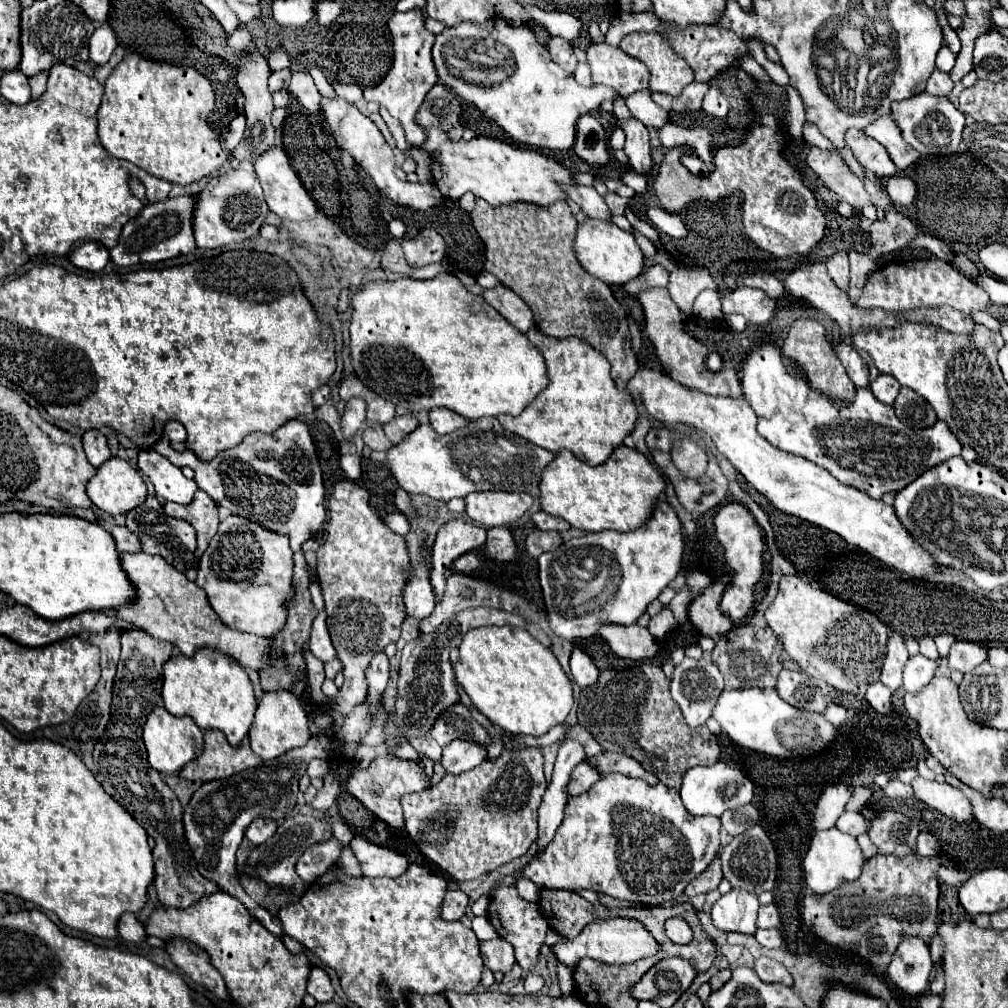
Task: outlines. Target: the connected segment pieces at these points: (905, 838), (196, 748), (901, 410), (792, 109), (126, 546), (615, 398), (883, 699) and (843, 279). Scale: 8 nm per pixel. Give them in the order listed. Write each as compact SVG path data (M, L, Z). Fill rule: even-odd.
M886 811L876 817L868 831L870 841L878 847L880 855L896 855L900 859L916 855L918 833L918 823L894 811Z
M156 707L148 715L148 721L144 725L144 735L142 737L144 737L146 751L148 751L148 763L154 769L158 769L160 773L180 771L186 763L196 759L202 753L202 747L204 747L202 729L194 723L194 719L188 717L188 715L176 717L176 715L168 713L164 707Z
M906 387L900 389L894 401L894 411L896 411L896 417L910 429L926 429L936 423L934 409L922 397L918 397L914 391Z
M788 85L786 91L788 91L788 133L794 139L802 139L802 127L806 123L802 99L800 99L800 93L792 85Z
M114 527L110 533L114 535L114 543L116 543L116 549L120 553L124 553L124 551L130 551L130 553L140 551L140 543L138 543L136 535L126 531L126 527Z
M532 327L526 337L544 357L548 387L520 415L498 415L500 425L506 431L554 453L570 449L588 465L604 463L614 447L618 447L634 429L638 413L632 395L628 391L616 391L610 377L610 363L586 341L578 337L548 337L538 331L538 327Z
M872 683L866 691L866 701L878 711L878 713L888 713L890 711L890 697L892 691L884 683Z
M834 253L830 259L828 259L828 275L834 279L834 283L848 291L848 285L850 285L850 265L848 265L848 255L846 253Z

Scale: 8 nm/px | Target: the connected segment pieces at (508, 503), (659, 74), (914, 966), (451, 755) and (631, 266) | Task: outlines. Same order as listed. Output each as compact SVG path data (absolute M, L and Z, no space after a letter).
M480 491L464 497L466 515L488 527L506 525L520 519L532 505L528 493L502 493L502 491Z
M630 33L620 41L620 49L640 59L650 71L650 91L680 95L694 81L690 65L656 33Z
M904 937L888 965L888 977L904 993L920 995L928 989L932 965L928 943L920 937Z
M454 739L444 747L442 765L448 773L460 773L476 767L486 759L486 747L470 741Z
M586 219L586 223L578 225L576 233L576 257L580 265L600 281L604 281L610 287L622 287L628 281L636 279L644 269L644 255L634 241L634 235L628 231L622 231L620 227L612 223L598 223L598 219Z

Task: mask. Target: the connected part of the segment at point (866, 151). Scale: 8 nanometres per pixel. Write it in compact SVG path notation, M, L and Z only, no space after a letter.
M848 129L846 131L846 143L852 151L852 155L872 173L876 173L878 179L888 179L892 175L896 175L896 167L892 163L892 159L888 157L886 149L870 139L864 131L860 129Z

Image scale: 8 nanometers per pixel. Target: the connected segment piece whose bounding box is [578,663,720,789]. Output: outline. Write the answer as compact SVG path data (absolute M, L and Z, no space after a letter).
M642 663L628 669L606 669L600 671L600 677L594 685L582 689L578 699L578 723L592 733L592 737L602 745L606 751L624 753L628 757L634 757L642 767L650 773L654 773L664 785L678 789L682 785L682 775L696 767L696 765L714 765L720 757L720 745L716 735L712 735L706 725L702 727L686 727L686 721L682 717L680 707L670 697L670 681L664 675L660 665L654 663Z

